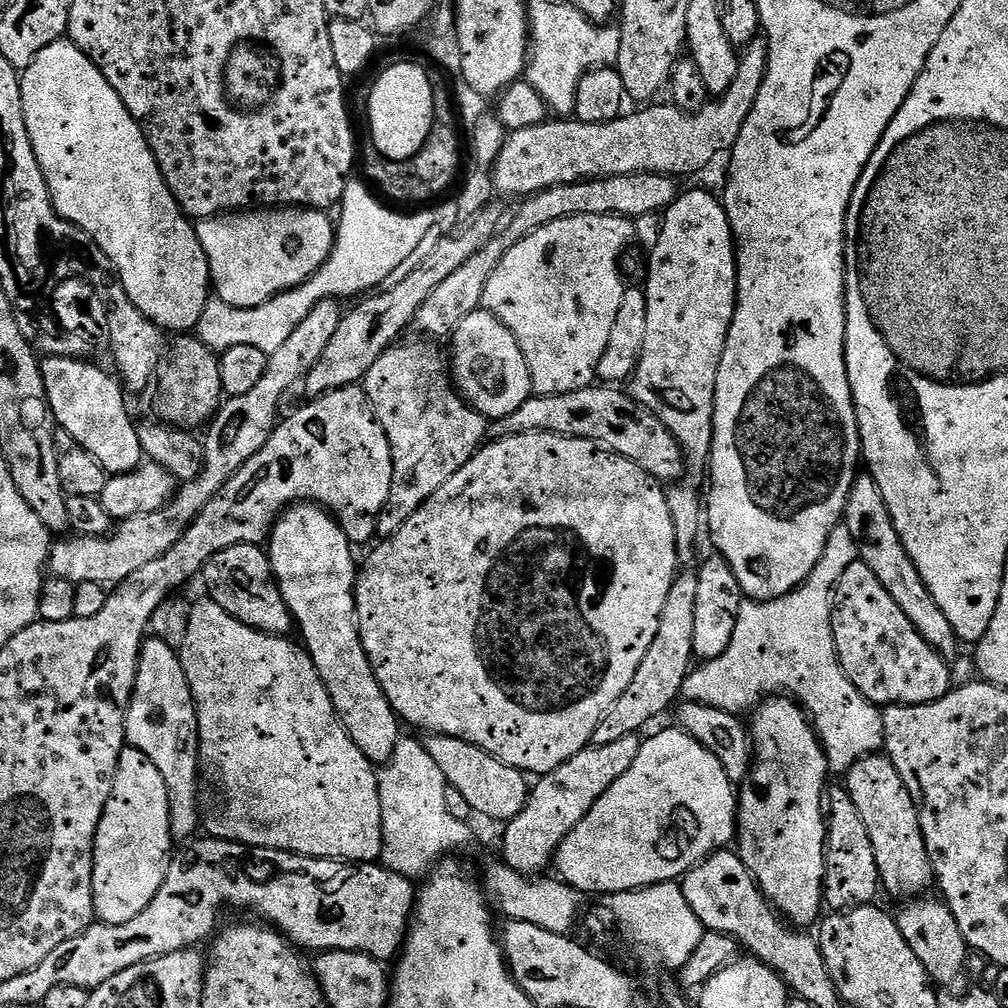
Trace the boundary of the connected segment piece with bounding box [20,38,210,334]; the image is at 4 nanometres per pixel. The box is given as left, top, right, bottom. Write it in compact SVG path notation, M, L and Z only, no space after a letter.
M68 38L46 46L46 50L42 50L42 54L38 54L35 62L29 68L23 69L20 85L22 86L22 106L26 114L26 130L30 130L30 142L34 146L38 166L48 183L48 193L52 195L52 205L55 206L56 212L63 220L69 220L77 228L81 228L103 250L120 285L126 290L130 302L134 302L134 306L138 306L138 310L146 319L154 321L168 334L171 332L176 332L172 334L191 333L195 329L196 323L202 318L202 310L206 310L206 302L210 299L208 259L202 250L202 242L198 242L198 234L193 221L184 215L174 194L166 186L166 182L162 178L162 170L150 150L143 130L140 129L140 123L133 118L130 110L126 110L126 106L120 95L114 90L114 86L110 86L110 82L106 82L106 78L97 70L88 54L76 48L76 45Z

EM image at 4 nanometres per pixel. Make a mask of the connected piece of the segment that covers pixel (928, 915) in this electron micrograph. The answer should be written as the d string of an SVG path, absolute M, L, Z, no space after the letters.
M928 898L913 899L905 903L901 912L895 913L896 924L902 930L902 938L918 954L918 958L924 961L924 967L928 969L929 977L933 981L941 980L944 986L952 986L956 980L956 972L964 972L970 959L970 949L966 938L962 938L962 930L958 930L958 922L954 922L954 914L948 905L943 902L931 904Z

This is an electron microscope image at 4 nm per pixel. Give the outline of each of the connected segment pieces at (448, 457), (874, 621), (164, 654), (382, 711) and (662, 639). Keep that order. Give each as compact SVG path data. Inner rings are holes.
M416 338L397 342L385 350L382 358L370 366L365 374L362 387L364 393L370 398L374 414L386 430L386 438L390 442L392 461L394 462L394 478L392 479L392 493L386 498L386 506L376 523L376 531L381 537L387 538L402 527L406 518L414 514L438 490L438 486L446 486L474 453L480 451L490 432L490 421L476 411L459 392L452 379L449 361L440 353L439 343L428 338Z
M859 558L846 569L846 574L842 574L836 591L832 593L832 629L834 630L834 646L838 650L838 658L846 678L850 678L850 682L854 682L857 690L874 705L929 704L935 700L941 700L953 687L949 661L937 654L922 638L922 634L918 634L918 630L914 630L914 622L910 622L910 618L906 618L906 614L902 614L898 602L894 602L894 598L890 598L890 594L886 594L886 586L882 586L882 582L878 582L878 574L874 574L874 570L870 570L870 566L866 566L863 560Z
M148 638L140 645L136 685L128 703L124 739L127 747L142 750L142 754L154 762L158 774L162 774L162 782L166 782L173 841L191 841L202 824L202 807L196 801L200 796L202 773L198 718L190 682L186 682L186 670L182 670L180 653L164 640Z
M301 502L285 511L281 519L272 527L272 535L266 544L269 560L276 575L276 585L280 588L282 598L290 610L295 627L300 628L299 639L307 648L330 698L334 702L334 710L342 722L342 726L354 738L354 746L366 754L373 765L383 766L394 754L394 746L402 738L402 721L390 706L386 694L382 694L382 686L378 686L378 678L374 678L374 670L370 666L370 658L366 658L366 650L362 646L360 627L356 617L356 577L358 560L352 557L354 545L348 541L340 523L332 517L331 512L323 508Z
M681 571L672 584L670 594L666 594L666 606L662 606L658 634L654 634L654 642L650 642L650 650L646 658L642 658L642 666L638 666L634 682L630 682L626 694L622 694L620 701L613 706L611 719L603 720L598 726L595 735L597 741L607 742L613 739L614 734L631 736L639 733L639 728L651 716L656 716L659 712L666 711L672 703L677 703L684 691L686 678L694 667L694 602L698 602L696 572Z

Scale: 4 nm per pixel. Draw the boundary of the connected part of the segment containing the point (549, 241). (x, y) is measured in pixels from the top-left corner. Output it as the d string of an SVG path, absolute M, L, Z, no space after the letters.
M575 216L550 222L550 226L542 226L542 230L534 230L534 234L522 238L522 242L498 262L498 270L490 274L483 307L514 334L532 375L535 395L570 394L597 383L597 368L606 354L626 289L626 283L620 277L620 255L636 236L632 224L635 223L626 216Z

